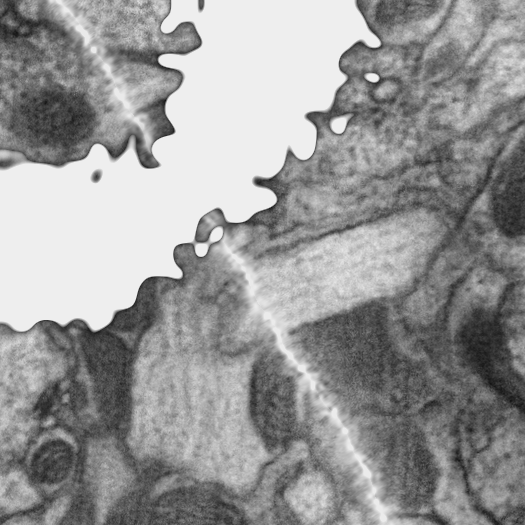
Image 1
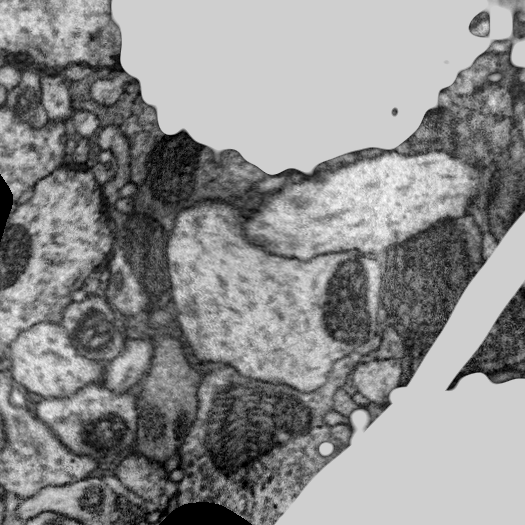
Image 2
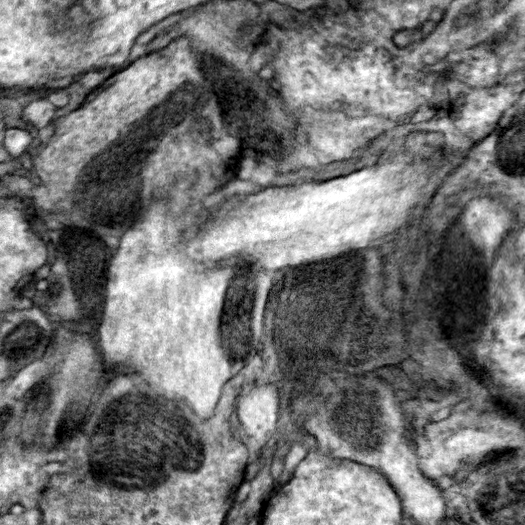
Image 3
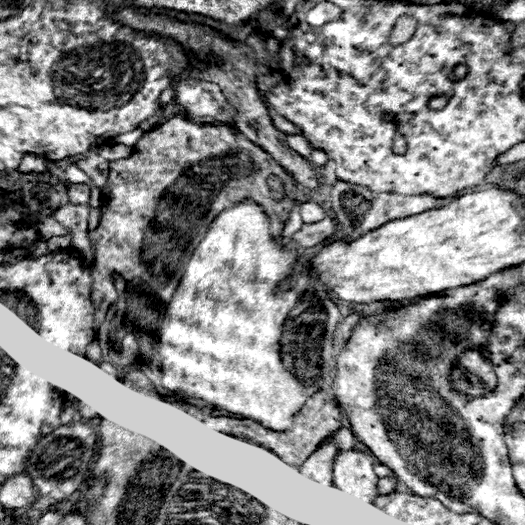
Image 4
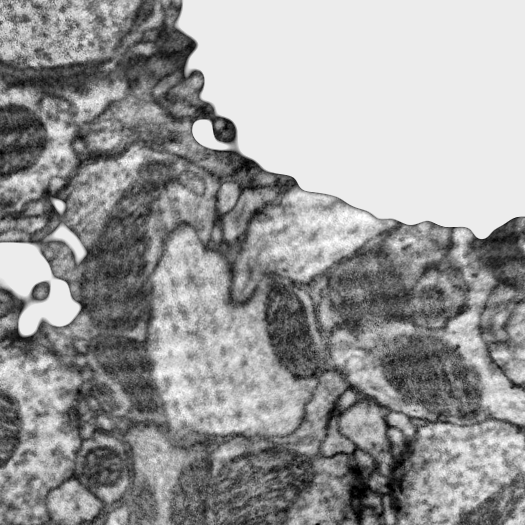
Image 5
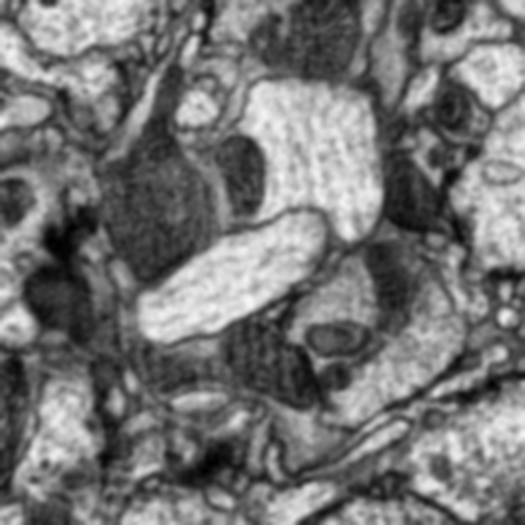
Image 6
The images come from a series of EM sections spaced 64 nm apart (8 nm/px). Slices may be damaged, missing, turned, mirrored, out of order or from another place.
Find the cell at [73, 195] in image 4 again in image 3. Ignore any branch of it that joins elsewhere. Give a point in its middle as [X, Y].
[17, 142]

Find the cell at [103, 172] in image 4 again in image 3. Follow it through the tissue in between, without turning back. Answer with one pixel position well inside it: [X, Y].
[40, 112]

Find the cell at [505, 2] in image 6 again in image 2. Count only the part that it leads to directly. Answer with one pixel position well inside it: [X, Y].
[36, 457]

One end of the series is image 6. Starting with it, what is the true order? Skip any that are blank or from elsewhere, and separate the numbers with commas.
6, 2, 3, 1, 5, 4

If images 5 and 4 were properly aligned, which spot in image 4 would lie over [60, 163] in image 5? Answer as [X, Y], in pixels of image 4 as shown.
[149, 107]

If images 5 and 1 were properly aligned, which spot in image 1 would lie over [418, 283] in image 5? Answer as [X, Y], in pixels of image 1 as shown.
[406, 358]

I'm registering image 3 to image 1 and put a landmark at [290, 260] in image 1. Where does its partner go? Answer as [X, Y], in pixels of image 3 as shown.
[290, 203]

